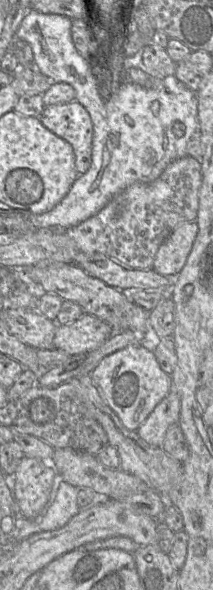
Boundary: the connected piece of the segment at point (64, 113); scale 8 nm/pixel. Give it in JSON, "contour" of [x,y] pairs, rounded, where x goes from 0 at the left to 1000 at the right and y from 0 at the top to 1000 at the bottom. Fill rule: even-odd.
{"contour":[[[357,169],[207,180],[192,208],[343,251],[352,283],[390,297],[423,283],[437,212],[408,186]]]}

